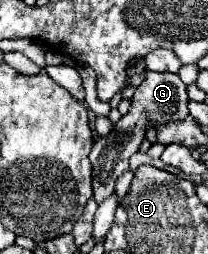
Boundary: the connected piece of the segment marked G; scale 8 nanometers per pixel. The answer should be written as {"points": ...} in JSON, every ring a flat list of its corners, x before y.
{"points":[[147,71,145,81,137,87,131,109,127,115,123,115,111,129,109,135,95,141,93,151,89,155,93,165,93,199,101,203,115,191,115,181,125,169,129,169,129,157,139,151,139,145,145,139,145,133,149,127,157,129,161,125,167,125,171,121,181,121,189,115,189,97,187,97,187,85,179,79,175,73,153,73]]}

